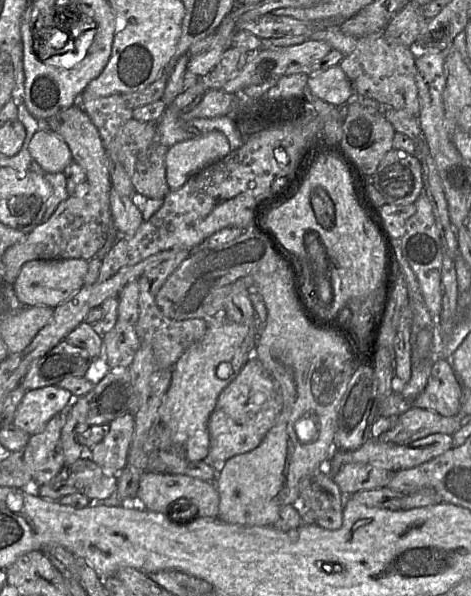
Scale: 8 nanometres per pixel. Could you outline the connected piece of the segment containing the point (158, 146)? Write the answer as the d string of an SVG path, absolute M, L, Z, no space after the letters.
M131 119L115 136L116 154L137 193L150 199L163 199L170 192L166 181L165 156L168 151L155 122Z

